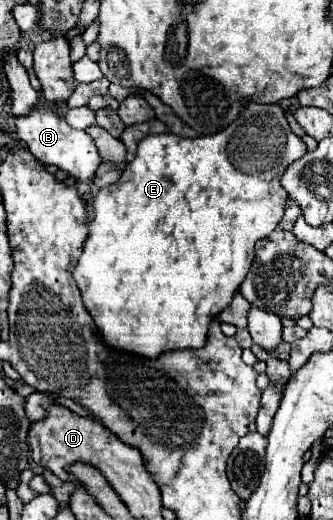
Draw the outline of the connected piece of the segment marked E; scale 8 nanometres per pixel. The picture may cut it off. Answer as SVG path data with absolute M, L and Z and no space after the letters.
M249 102L243 106L243 110L235 122L231 122L225 130L221 130L217 134L209 134L209 136L185 138L185 136L177 136L171 132L145 136L137 146L135 160L131 164L127 164L119 182L105 186L95 196L93 218L87 222L89 234L83 244L83 254L73 270L73 278L81 290L83 304L89 310L89 314L95 318L95 324L97 324L99 332L103 334L105 342L119 350L131 350L133 354L145 354L147 358L157 358L163 350L203 346L203 342L207 338L209 320L213 316L217 316L219 310L223 306L227 306L227 302L231 302L231 294L235 294L235 290L247 276L247 270L251 268L251 262L255 256L255 250L253 250L255 242L259 238L265 238L267 234L271 234L283 216L287 192L279 184L281 174L289 168L289 164L293 164L305 152L307 152L305 142L297 134L291 132L289 122L285 118L285 110L279 104Z

